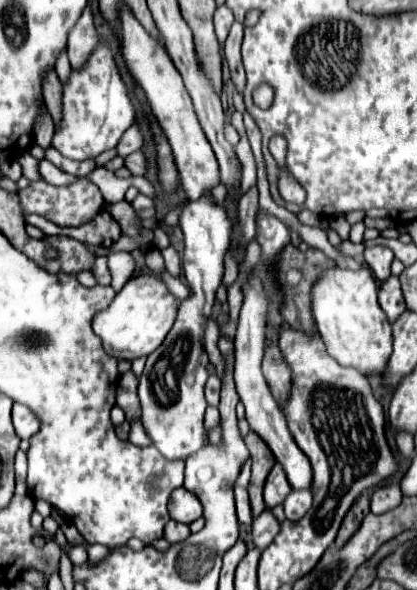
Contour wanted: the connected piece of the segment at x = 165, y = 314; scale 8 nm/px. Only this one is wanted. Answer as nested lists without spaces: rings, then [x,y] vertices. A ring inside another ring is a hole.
[[[139,275],[125,283],[125,287],[115,295],[109,307],[101,309],[93,317],[93,331],[101,339],[107,355],[117,361],[133,361],[137,357],[151,355],[167,337],[177,315],[175,297],[169,293],[165,283],[155,275]]]

